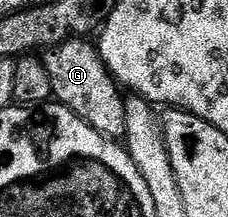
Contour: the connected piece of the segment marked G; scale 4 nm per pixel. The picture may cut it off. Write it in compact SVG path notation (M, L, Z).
M86 39L65 41L57 49L47 52L44 60L48 79L52 79L53 100L68 107L100 135L121 142L126 136L127 98L122 97L123 90L103 63L97 48Z

